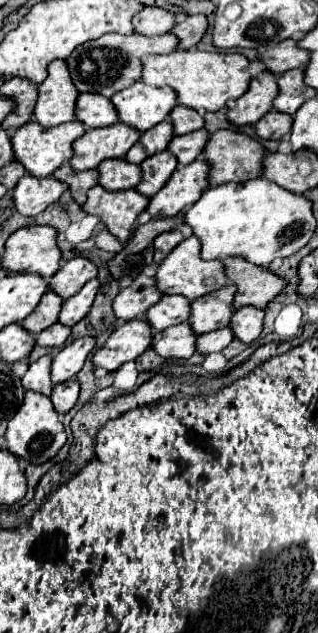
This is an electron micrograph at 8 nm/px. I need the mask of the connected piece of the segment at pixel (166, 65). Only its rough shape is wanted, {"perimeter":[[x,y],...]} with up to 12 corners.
{"perimeter":[[243,55],[143,57],[141,81],[191,109],[219,111],[247,91]]}

